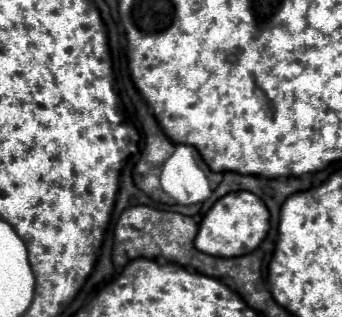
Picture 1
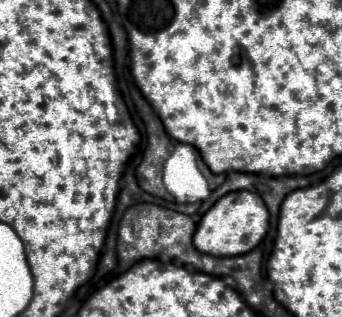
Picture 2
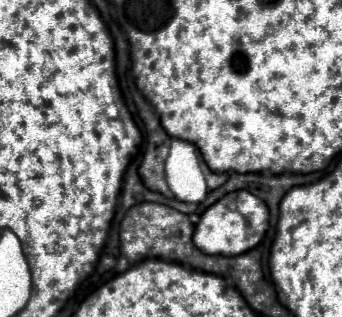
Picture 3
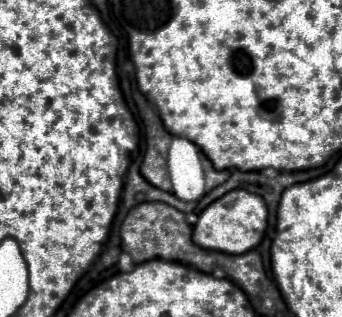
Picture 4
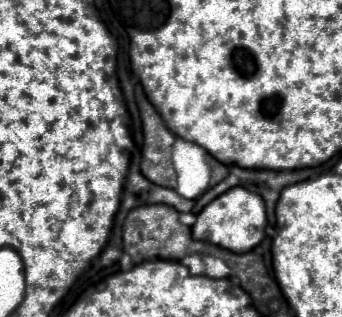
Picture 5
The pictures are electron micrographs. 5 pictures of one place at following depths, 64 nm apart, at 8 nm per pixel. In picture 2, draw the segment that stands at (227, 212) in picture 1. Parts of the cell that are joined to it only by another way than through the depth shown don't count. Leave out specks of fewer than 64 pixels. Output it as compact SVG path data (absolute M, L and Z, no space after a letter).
M248 190L230 192L222 196L200 220L194 244L200 252L210 256L240 256L260 244L268 232L268 208L258 194Z

